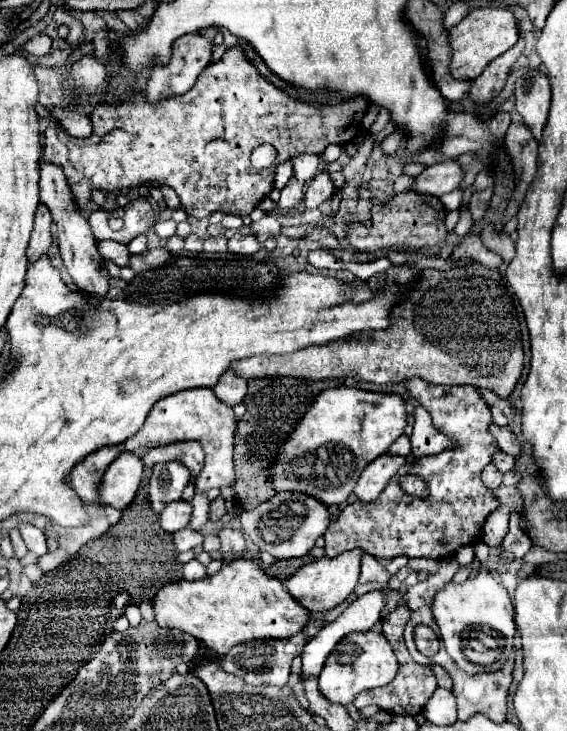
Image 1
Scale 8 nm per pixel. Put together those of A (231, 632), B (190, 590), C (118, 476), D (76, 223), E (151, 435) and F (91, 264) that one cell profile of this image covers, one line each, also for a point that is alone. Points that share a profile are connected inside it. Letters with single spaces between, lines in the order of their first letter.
A B
C
D F
E

